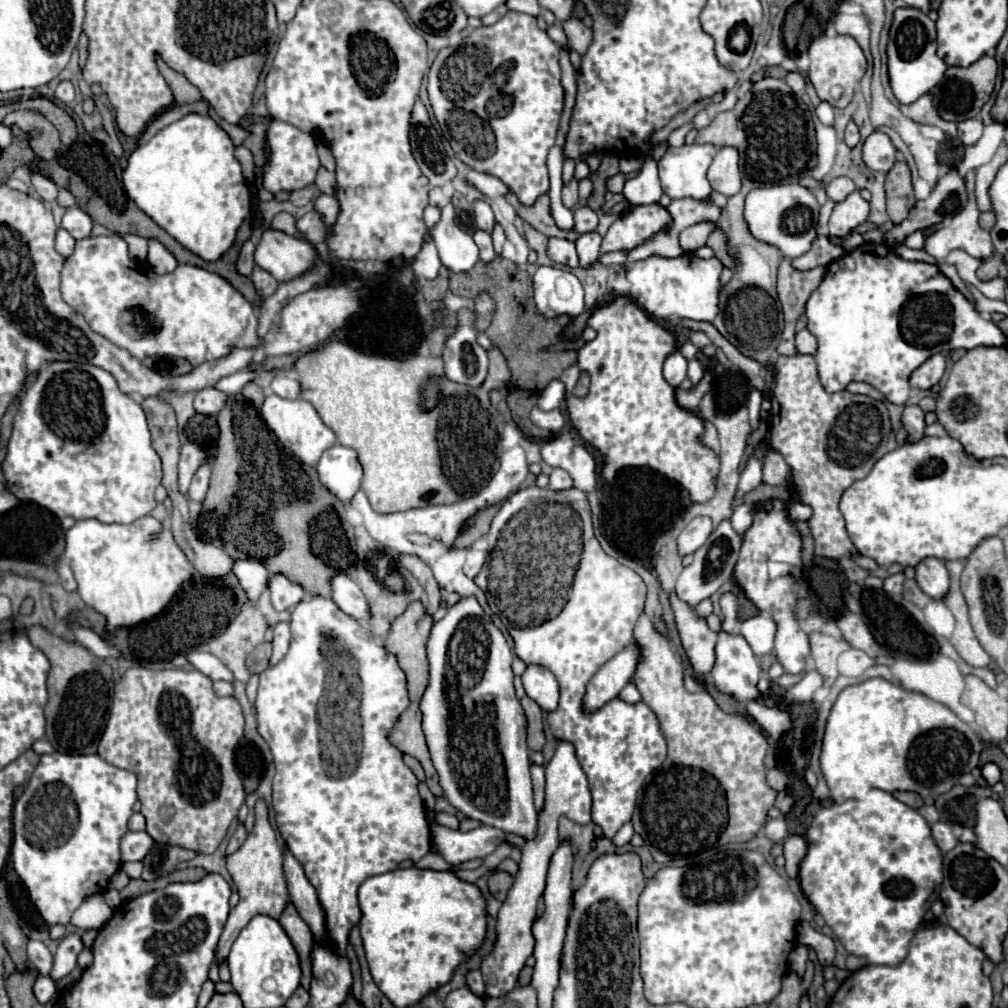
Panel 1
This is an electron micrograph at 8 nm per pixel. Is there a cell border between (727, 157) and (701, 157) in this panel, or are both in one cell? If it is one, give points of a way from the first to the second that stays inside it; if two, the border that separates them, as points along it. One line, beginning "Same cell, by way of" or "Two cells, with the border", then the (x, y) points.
Two cells, with the border (714, 193), (707, 180), (707, 172), (713, 158), (717, 155), (718, 149)

